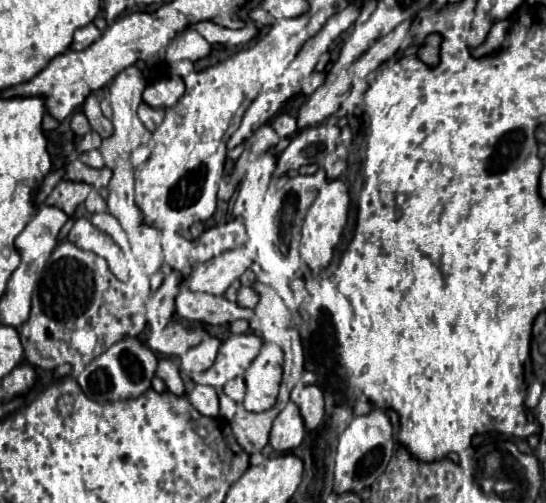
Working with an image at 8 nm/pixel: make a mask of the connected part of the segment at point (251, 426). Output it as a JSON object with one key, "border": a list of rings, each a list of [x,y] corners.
{"border":[[[274,408],[260,412],[260,414],[238,410],[236,416],[230,420],[230,428],[232,428],[236,440],[240,442],[240,446],[246,452],[256,454],[256,452],[262,452],[262,448],[268,444],[270,426],[272,426],[274,418],[276,418]]]}

